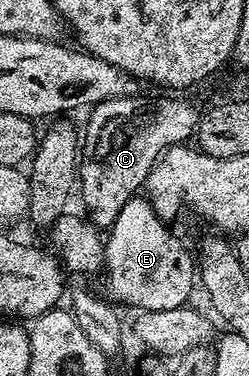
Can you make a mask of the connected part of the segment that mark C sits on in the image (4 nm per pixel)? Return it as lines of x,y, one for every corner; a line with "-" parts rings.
128,96
126,98
110,98
104,102
98,102
95,106
90,107
87,118
87,134
82,135
81,138
81,165
79,168
79,176
77,179
77,190
81,195
83,193
83,202
87,205
85,211
86,217
100,228
110,228
117,220
117,216
121,216
121,210
125,208
125,204
129,204
129,200
136,197
144,189
147,177
155,163
159,161
161,155
170,150
171,147
177,146
188,141
187,137
194,135
199,129
199,119
201,117
201,110
198,110
191,102
186,102
183,98
155,98
152,102
138,102
138,97

